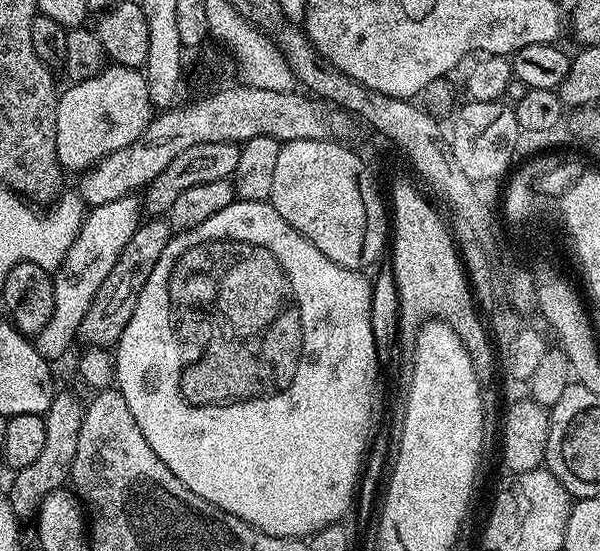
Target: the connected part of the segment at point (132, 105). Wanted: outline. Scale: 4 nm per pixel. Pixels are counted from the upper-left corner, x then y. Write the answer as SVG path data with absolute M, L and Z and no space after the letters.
M110 64L97 77L78 81L57 99L55 151L62 170L84 171L127 143L135 143L155 116L155 106L145 92L144 72Z

